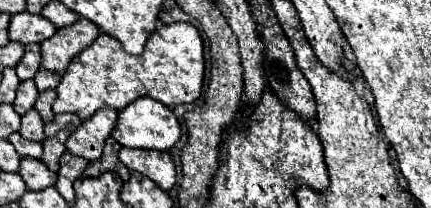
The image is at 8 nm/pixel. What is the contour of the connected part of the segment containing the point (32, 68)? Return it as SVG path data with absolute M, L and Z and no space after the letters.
M28 44L24 46L24 56L22 60L16 64L16 74L20 80L28 80L28 78L34 78L36 70L40 68L40 44Z

